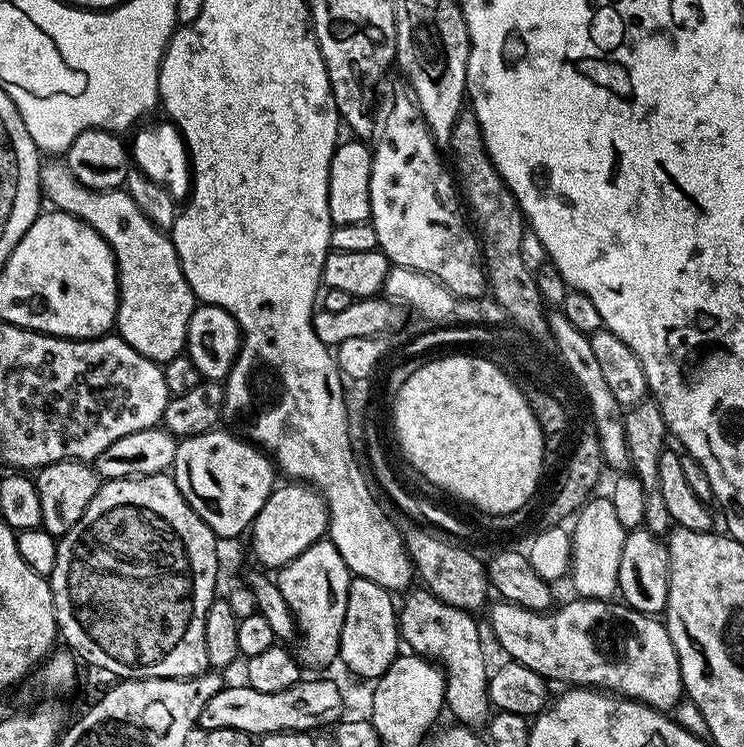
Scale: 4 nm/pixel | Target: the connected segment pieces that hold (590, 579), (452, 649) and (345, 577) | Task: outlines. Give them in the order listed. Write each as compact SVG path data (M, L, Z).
M593 495L576 512L574 523L570 528L572 537L572 562L570 565L570 581L576 587L575 595L586 600L611 600L618 592L618 566L622 563L622 546L626 529L614 514L614 502L607 495Z
M423 586L403 593L398 604L400 638L413 653L423 654L438 662L444 674L444 698L447 711L457 716L464 726L483 725L490 716L488 678L490 664L484 661L484 644L480 641L480 628L476 616L458 606L442 602Z
M327 538L302 550L302 554L279 569L275 577L276 585L282 590L282 598L286 598L286 606L296 619L299 635L304 635L304 645L295 649L294 655L305 669L324 668L339 657L349 579L350 573L346 562L342 562L342 554L338 554Z

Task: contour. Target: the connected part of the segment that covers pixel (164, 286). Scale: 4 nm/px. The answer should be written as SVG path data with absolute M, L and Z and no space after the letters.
M45 163L40 170L40 187L53 209L69 212L86 222L104 241L116 259L116 277L120 287L120 301L116 307L115 331L138 354L158 365L169 364L186 348L186 334L190 314L198 306L196 295L190 290L182 274L180 259L171 235L158 229L130 198L126 190L95 192L78 182L70 174L67 163Z

